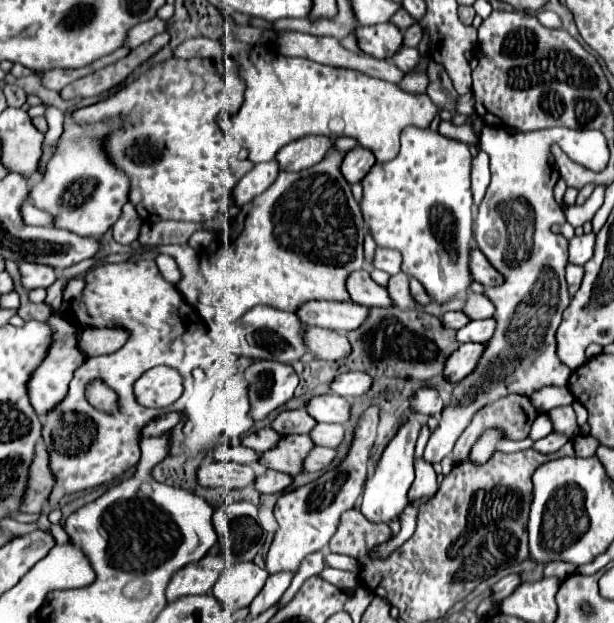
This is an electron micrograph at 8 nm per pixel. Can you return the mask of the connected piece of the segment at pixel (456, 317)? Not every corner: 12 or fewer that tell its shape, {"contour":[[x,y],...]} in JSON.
{"contour":[[446,312],[440,316],[444,328],[462,328],[470,322],[462,312]]}

